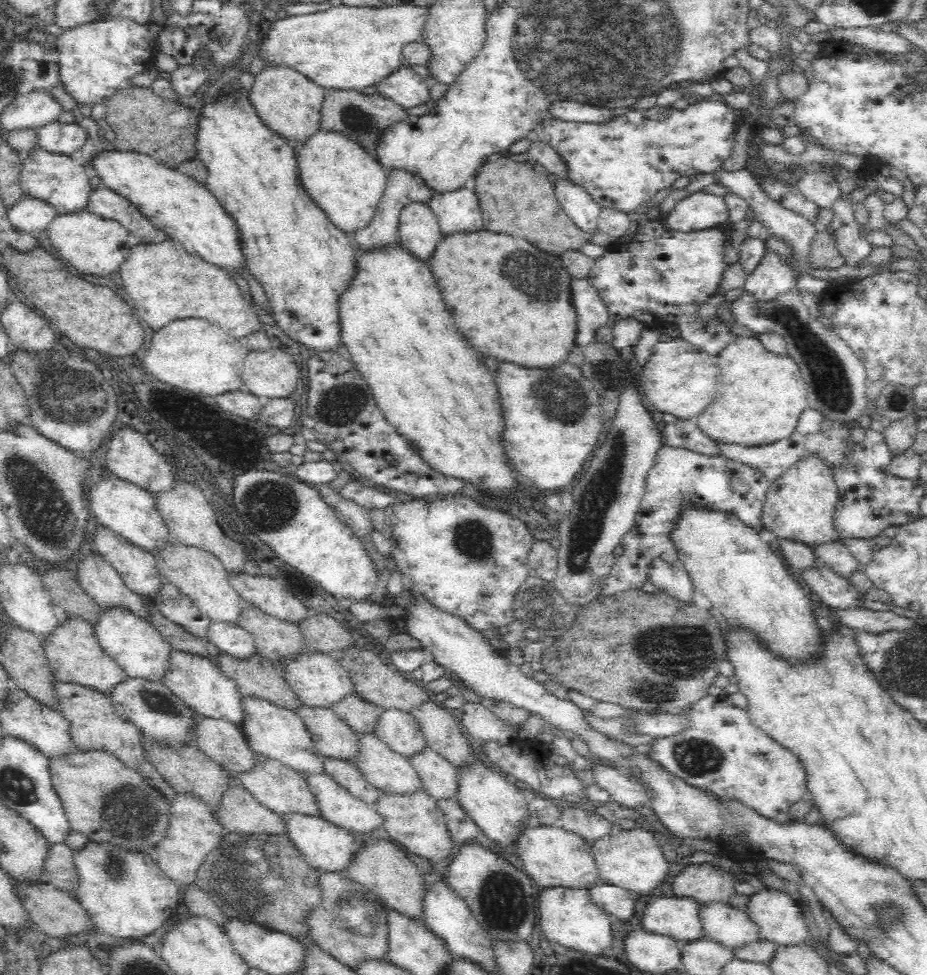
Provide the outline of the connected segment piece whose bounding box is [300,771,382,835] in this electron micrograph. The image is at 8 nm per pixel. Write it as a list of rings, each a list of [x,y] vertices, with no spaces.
[[[326,771],[300,772],[315,798],[319,814],[353,835],[370,833],[382,826],[381,816],[372,804],[362,802],[343,788]]]

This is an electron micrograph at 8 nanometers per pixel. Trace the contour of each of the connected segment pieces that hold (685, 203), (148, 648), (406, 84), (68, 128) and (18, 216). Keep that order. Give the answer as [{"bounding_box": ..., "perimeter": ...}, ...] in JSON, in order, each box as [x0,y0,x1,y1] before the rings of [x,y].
[{"bounding_box":[662,191,729,232],"perimeter":[[[697,191],[683,198],[670,212],[662,216],[666,227],[684,232],[722,228],[729,220],[724,196]]]},{"bounding_box":[91,605,171,680],"perimeter":[[[122,605],[102,607],[91,624],[98,645],[122,667],[128,677],[144,677],[150,680],[162,680],[165,660],[171,647],[146,619],[136,615]]]},{"bounding_box":[377,65,430,109],"perimeter":[[[409,65],[400,66],[377,86],[378,92],[404,109],[426,104],[430,100],[430,84]]]},{"bounding_box":[37,121,88,155],"perimeter":[[[52,121],[37,129],[37,133],[37,146],[56,154],[71,155],[88,140],[88,131],[76,121]]]},{"bounding_box":[7,195,57,233],"perimeter":[[[22,195],[16,204],[7,208],[12,224],[27,233],[45,233],[51,220],[57,215],[56,209],[48,201]]]}]

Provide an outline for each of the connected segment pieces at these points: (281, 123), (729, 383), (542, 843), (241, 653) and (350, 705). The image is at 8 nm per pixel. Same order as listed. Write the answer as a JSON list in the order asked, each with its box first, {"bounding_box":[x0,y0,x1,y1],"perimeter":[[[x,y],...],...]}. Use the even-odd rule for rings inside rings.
[{"bounding_box":[248,63,325,144],"perimeter":[[[266,63],[266,66],[254,76],[254,84],[248,95],[256,112],[268,127],[286,137],[291,143],[302,144],[312,133],[319,130],[324,93],[325,89],[322,86],[315,84],[294,67],[282,63]]]},{"bounding_box":[695,335,808,445],"perimeter":[[[743,335],[733,338],[717,356],[720,366],[717,376],[718,398],[716,398],[716,404],[708,408],[708,412],[702,412],[695,419],[700,430],[712,440],[743,445],[768,444],[792,434],[797,427],[801,412],[808,407],[806,383],[802,378],[802,371],[798,363],[787,352],[784,354],[770,352],[760,342],[760,339]]]},{"bounding_box":[514,824,599,889],"perimeter":[[[559,824],[540,826],[526,825],[517,834],[514,844],[514,854],[523,862],[522,870],[530,876],[534,884],[537,884],[539,888],[543,889],[555,886],[587,888],[590,883],[599,880],[595,858],[592,854],[593,843],[574,833],[574,831],[567,831]]]},{"bounding_box":[207,620,255,657],"perimeter":[[[211,620],[207,628],[207,640],[220,652],[235,657],[247,657],[255,653],[254,640],[249,632],[232,621]]]},{"bounding_box":[331,692,385,733],"perimeter":[[[356,692],[344,695],[331,706],[332,710],[356,733],[372,733],[377,718],[385,708],[372,704]]]}]

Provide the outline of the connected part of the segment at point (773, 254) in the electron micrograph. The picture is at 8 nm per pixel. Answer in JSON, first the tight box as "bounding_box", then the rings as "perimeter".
{"bounding_box":[742,247,796,300],"perimeter":[[[765,247],[760,262],[747,276],[742,290],[754,294],[757,300],[774,300],[776,296],[792,291],[796,281],[788,261],[778,251]]]}

